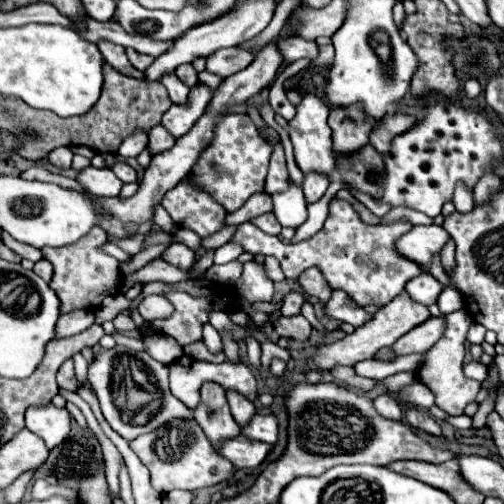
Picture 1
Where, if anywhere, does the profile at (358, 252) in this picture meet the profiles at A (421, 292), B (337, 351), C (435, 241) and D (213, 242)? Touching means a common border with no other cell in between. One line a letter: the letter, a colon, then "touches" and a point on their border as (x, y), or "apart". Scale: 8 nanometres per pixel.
A: touches (412, 278)
B: touches (392, 298)
C: touches (403, 255)
D: touches (233, 233)

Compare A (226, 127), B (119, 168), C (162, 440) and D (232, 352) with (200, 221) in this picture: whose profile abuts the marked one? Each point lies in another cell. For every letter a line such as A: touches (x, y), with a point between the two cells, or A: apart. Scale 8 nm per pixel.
A: touches (208, 193)
B: apart
C: apart
D: apart

